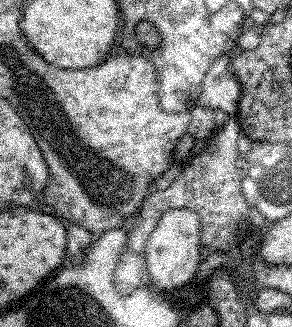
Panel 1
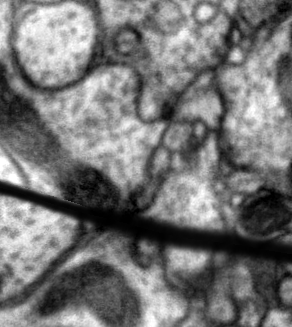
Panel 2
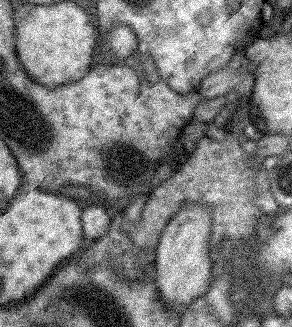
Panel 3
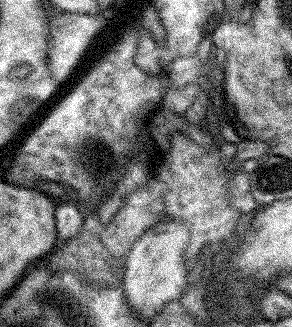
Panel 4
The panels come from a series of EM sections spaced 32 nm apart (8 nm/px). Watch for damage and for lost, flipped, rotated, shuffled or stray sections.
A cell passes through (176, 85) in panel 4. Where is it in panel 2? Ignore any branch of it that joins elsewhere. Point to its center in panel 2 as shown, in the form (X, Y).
(201, 102)

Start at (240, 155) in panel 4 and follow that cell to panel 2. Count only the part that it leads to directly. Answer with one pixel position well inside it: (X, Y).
(248, 182)

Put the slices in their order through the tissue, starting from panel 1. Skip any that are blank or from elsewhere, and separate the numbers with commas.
1, 2, 3, 4

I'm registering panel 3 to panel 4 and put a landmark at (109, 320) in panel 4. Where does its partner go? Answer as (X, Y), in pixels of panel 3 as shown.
(140, 318)

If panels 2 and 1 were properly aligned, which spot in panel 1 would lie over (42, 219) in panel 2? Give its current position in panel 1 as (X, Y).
(33, 234)

